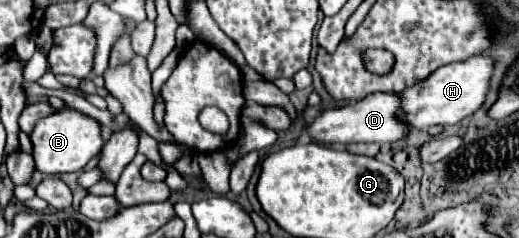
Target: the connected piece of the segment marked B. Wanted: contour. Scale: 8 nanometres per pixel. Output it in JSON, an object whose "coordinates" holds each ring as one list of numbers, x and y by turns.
{"coordinates":[[62,108,46,118,40,118,30,134,32,140,32,158,36,172,42,174,64,174,64,172,78,172,82,170,102,148,100,138,100,124,78,112]]}

